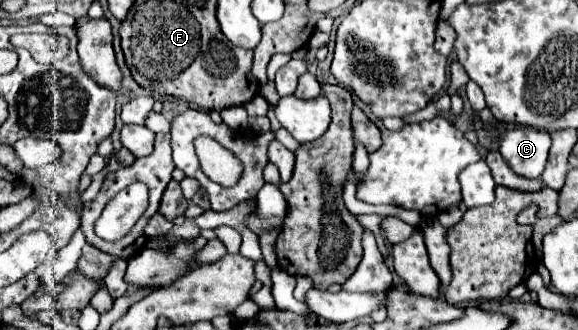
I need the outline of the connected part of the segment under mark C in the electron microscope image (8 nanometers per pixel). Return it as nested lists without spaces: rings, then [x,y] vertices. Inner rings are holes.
[[[513,127],[499,135],[499,153],[511,169],[527,179],[539,179],[547,153],[551,147],[551,135],[539,129]]]

